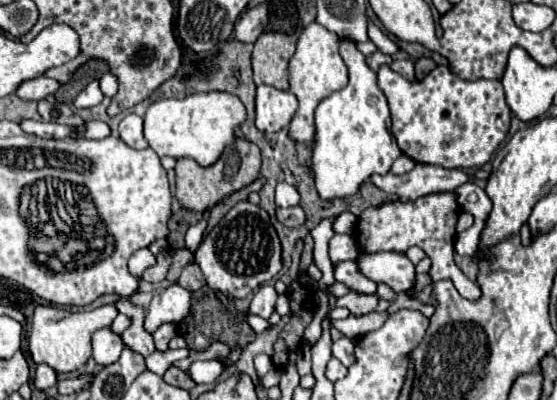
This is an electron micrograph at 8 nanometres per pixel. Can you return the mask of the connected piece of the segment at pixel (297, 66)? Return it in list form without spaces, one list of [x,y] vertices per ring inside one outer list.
[[[312,22],[304,28],[304,32],[298,38],[296,52],[290,60],[288,72],[290,72],[290,92],[298,98],[298,110],[290,122],[290,136],[292,140],[312,144],[314,134],[314,110],[328,94],[342,90],[348,84],[348,70],[338,54],[340,38],[332,32],[328,32],[318,22]]]

